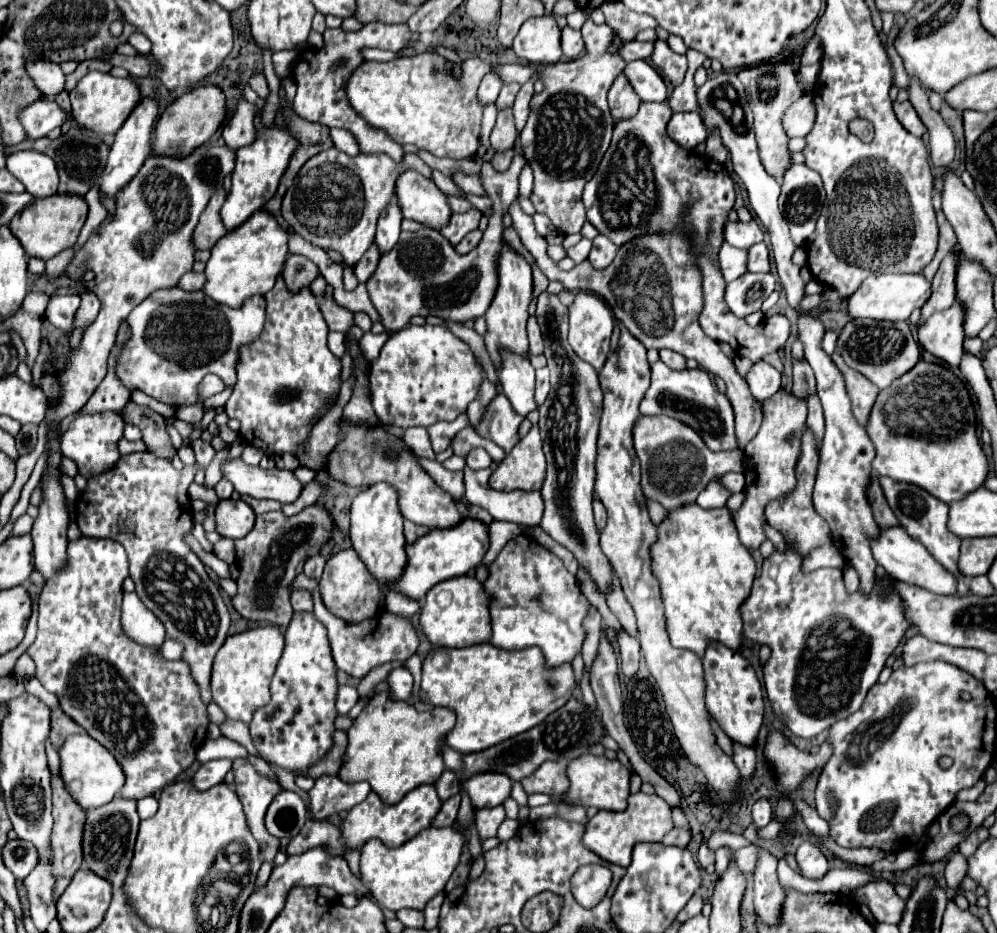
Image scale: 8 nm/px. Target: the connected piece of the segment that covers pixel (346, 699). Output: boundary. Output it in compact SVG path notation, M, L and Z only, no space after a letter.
M340 686L338 700L336 700L338 714L348 714L356 702L358 702L358 690L354 686Z

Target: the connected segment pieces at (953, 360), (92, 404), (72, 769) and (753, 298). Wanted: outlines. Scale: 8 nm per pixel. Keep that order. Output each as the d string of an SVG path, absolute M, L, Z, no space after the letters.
M952 304L948 312L936 312L936 316L930 316L924 328L918 330L918 344L952 372L956 372L960 362L962 338L960 304Z
M122 322L120 330L118 330L118 342L116 346L112 348L112 356L110 356L110 362L108 362L108 374L106 378L100 382L100 386L96 388L96 392L92 394L90 402L82 408L84 414L94 414L94 412L114 412L114 414L120 414L124 412L128 400L130 400L130 390L126 386L122 386L122 382L116 378L114 374L114 366L116 366L116 356L122 348L122 344L130 338L130 330L126 326L126 322Z
M88 734L68 736L68 740L60 748L60 774L62 774L66 790L84 810L92 810L102 804L108 804L126 782L124 770L116 762L116 758L108 752L108 748L104 748L100 742L96 742Z
M746 272L726 286L726 304L738 316L746 318L752 312L758 312L762 302L772 294L776 278L768 274Z

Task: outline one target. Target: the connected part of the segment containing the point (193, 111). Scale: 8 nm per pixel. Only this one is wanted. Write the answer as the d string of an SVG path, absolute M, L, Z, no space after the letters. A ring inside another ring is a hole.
M206 84L200 88L188 90L162 112L162 118L154 128L152 154L164 152L172 156L186 156L188 152L192 152L192 148L198 148L204 142L208 142L214 136L214 132L222 126L224 118L226 118L226 98L218 86Z

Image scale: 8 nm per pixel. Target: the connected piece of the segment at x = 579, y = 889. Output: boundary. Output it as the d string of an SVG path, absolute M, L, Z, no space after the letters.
M584 866L572 876L572 894L582 906L594 906L600 902L610 886L612 872L604 866Z

